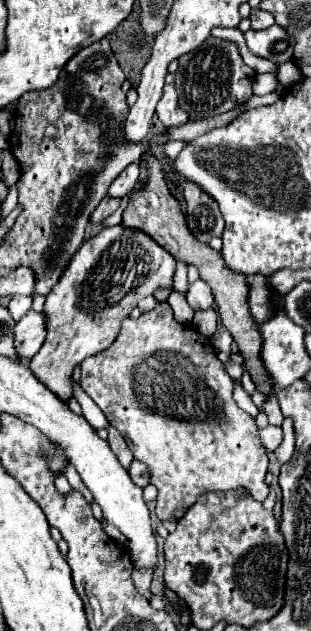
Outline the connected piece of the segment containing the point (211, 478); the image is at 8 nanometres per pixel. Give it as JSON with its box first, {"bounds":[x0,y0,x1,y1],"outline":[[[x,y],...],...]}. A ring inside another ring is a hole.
{"bounds":[81,302,269,522],"outline":[[[159,302],[151,312],[147,314],[141,314],[137,320],[131,320],[127,318],[125,324],[121,326],[121,332],[117,336],[117,340],[105,350],[105,352],[99,352],[97,356],[89,356],[81,362],[81,388],[95,400],[95,404],[105,412],[107,420],[111,426],[115,426],[121,436],[125,438],[129,450],[133,452],[135,460],[139,462],[145,462],[147,468],[149,468],[149,478],[151,478],[151,484],[157,486],[159,494],[157,494],[157,508],[155,508],[155,514],[159,520],[171,520],[171,522],[179,522],[179,518],[175,518],[175,510],[177,508],[191,508],[197,498],[205,492],[221,492],[221,490],[231,490],[231,488],[239,488],[239,486],[245,486],[251,496],[259,502],[263,502],[267,496],[269,496],[269,486],[265,484],[265,474],[267,474],[267,450],[265,446],[261,444],[261,438],[259,438],[259,428],[255,424],[255,418],[249,416],[247,412],[239,410],[239,406],[235,404],[233,400],[233,380],[229,378],[229,374],[225,372],[223,368],[223,362],[217,358],[217,352],[213,350],[211,346],[211,340],[205,338],[203,334],[197,332],[195,326],[191,324],[181,324],[173,318],[173,310],[167,302]]]}

